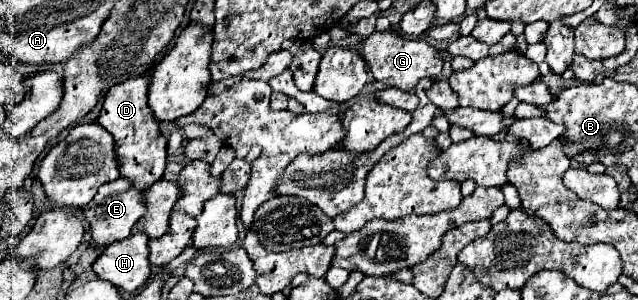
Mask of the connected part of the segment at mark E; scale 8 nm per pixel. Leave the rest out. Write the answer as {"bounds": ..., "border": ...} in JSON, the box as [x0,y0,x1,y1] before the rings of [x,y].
{"bounds":[83,177,145,251],"border":[[[121,177],[111,183],[105,183],[97,191],[97,195],[83,207],[83,215],[91,215],[91,241],[89,241],[89,245],[97,251],[103,251],[111,243],[127,239],[131,233],[131,227],[135,225],[135,221],[143,213],[145,213],[145,205],[143,205],[141,191],[137,191],[135,187],[129,187],[129,183],[125,183],[125,179],[121,179]]]}

